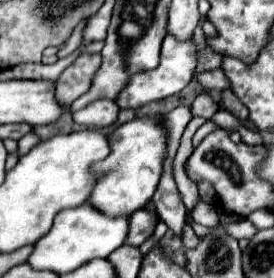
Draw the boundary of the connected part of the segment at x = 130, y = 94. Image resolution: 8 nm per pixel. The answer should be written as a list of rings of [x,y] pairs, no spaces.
[[[167,34],[163,40],[163,46],[161,46],[159,66],[153,70],[143,70],[143,72],[133,74],[133,78],[129,78],[127,86],[121,90],[121,94],[115,98],[115,102],[119,108],[127,110],[127,108],[139,108],[139,106],[145,106],[149,102],[173,96],[177,92],[181,92],[191,82],[195,68],[197,68],[197,44],[195,44],[195,40],[193,42],[177,42],[171,34]]]

